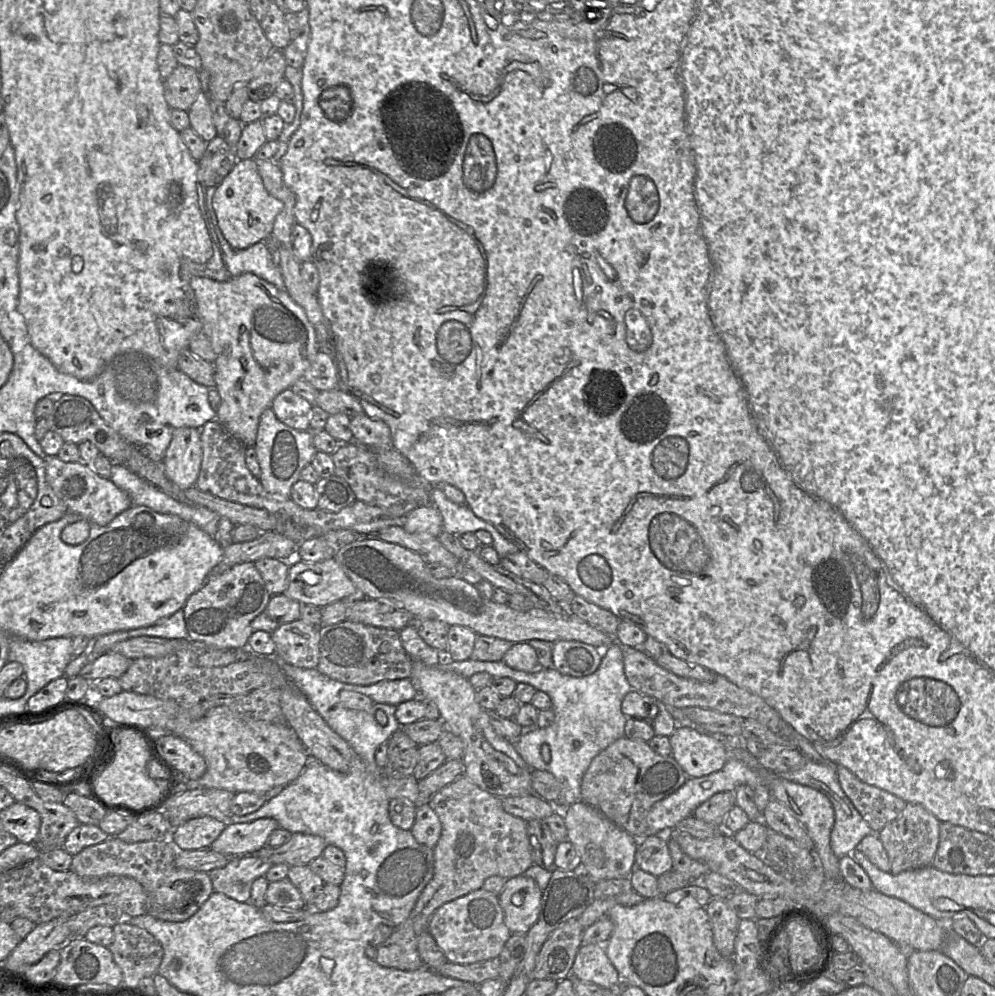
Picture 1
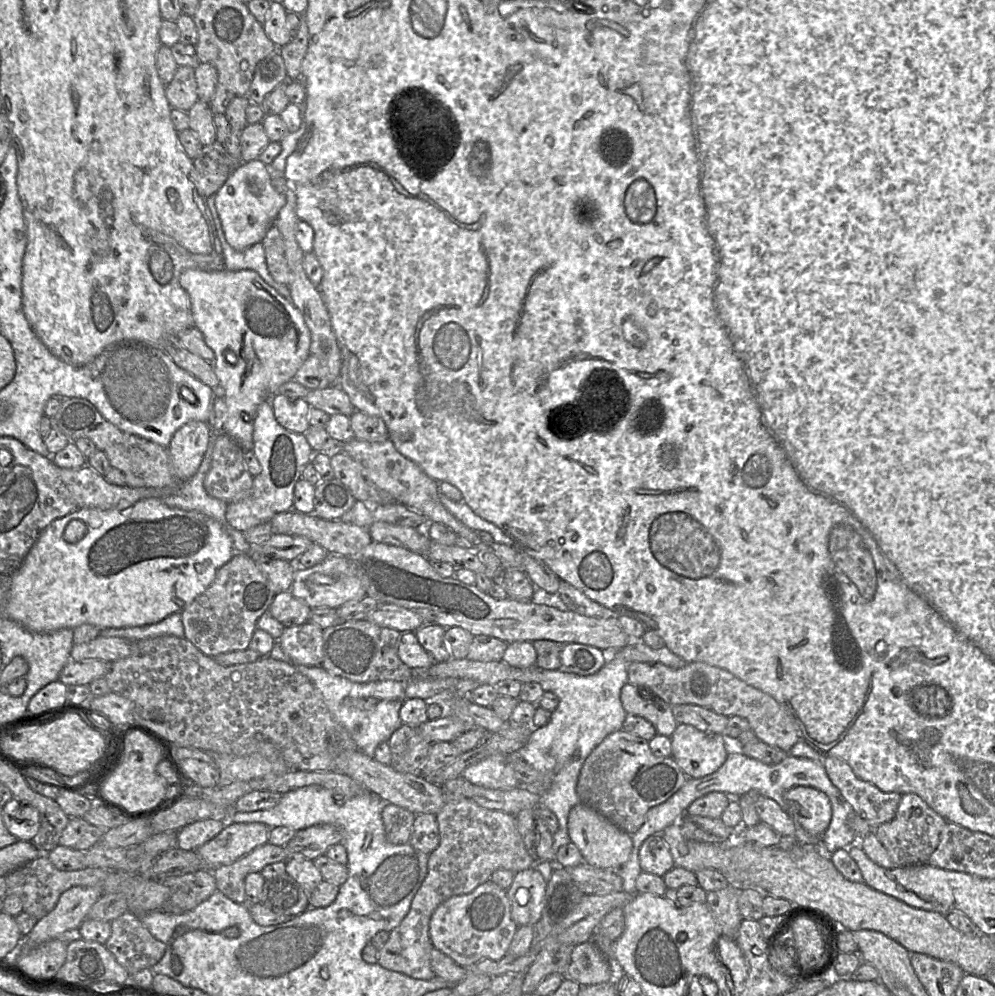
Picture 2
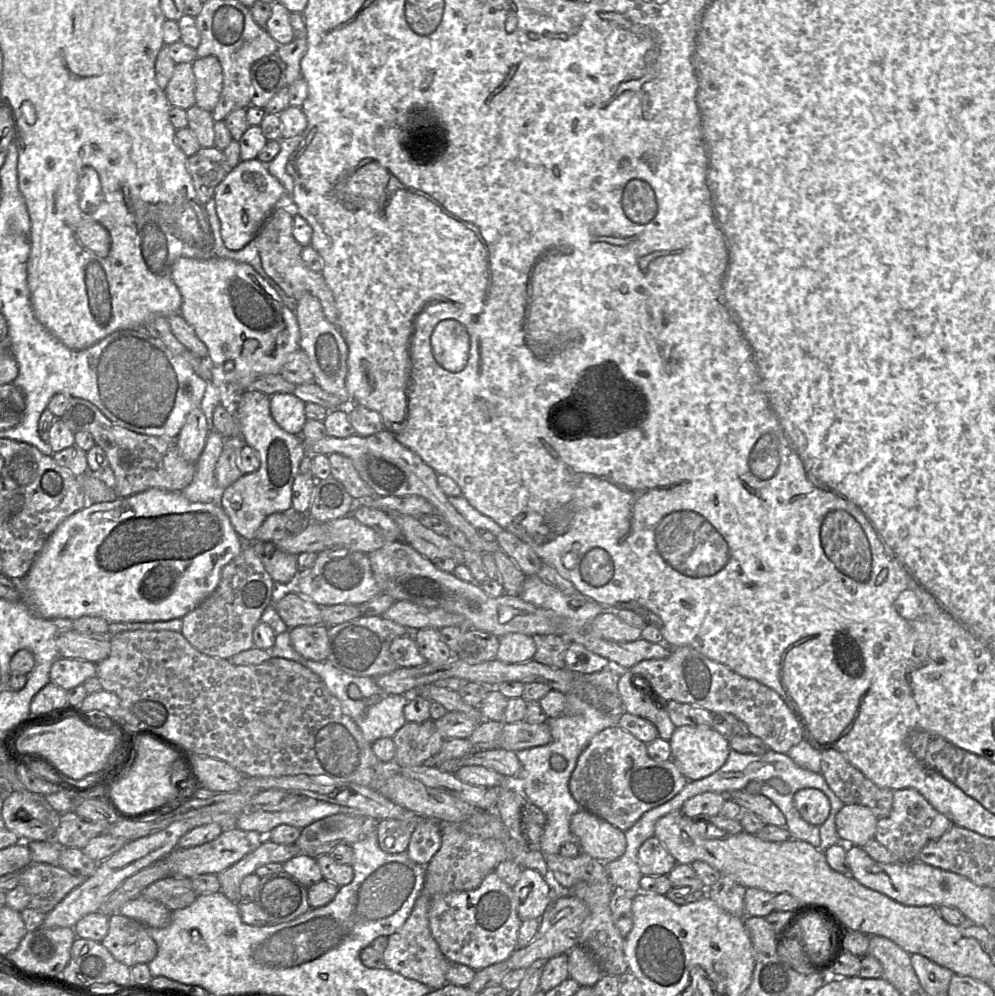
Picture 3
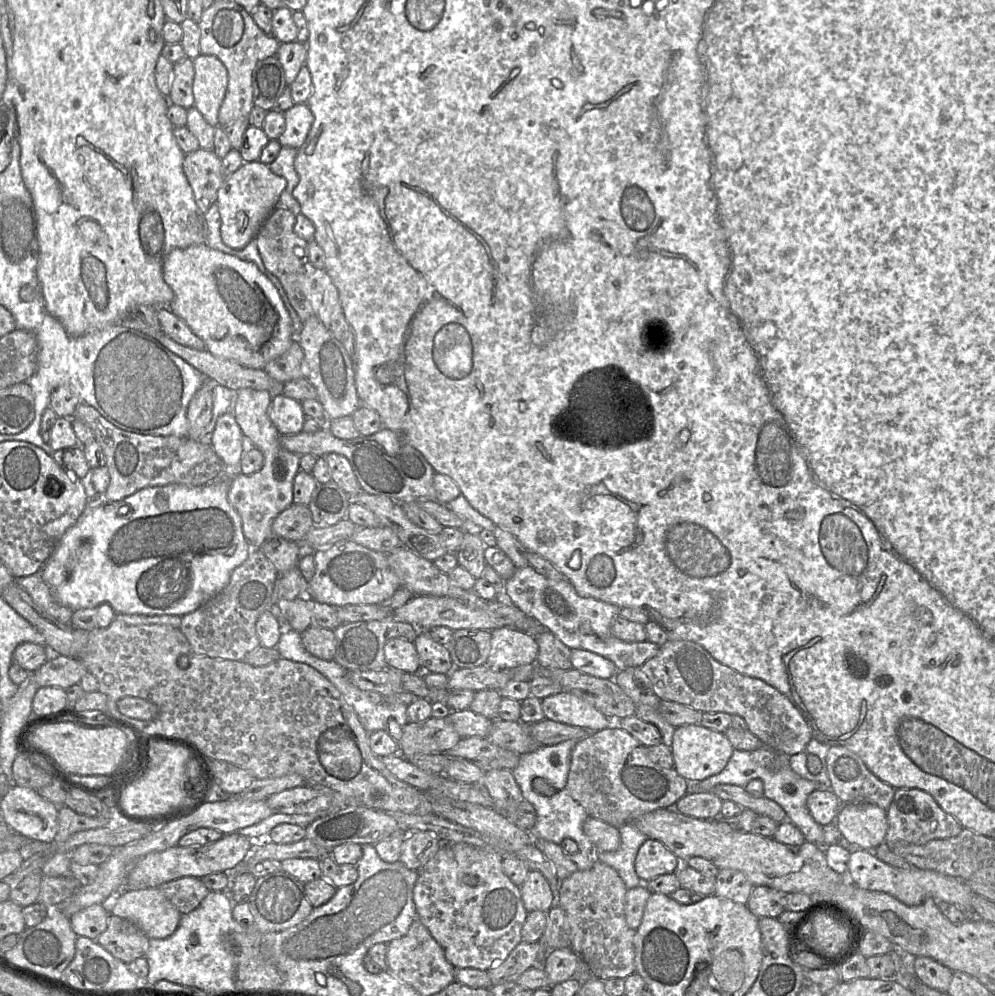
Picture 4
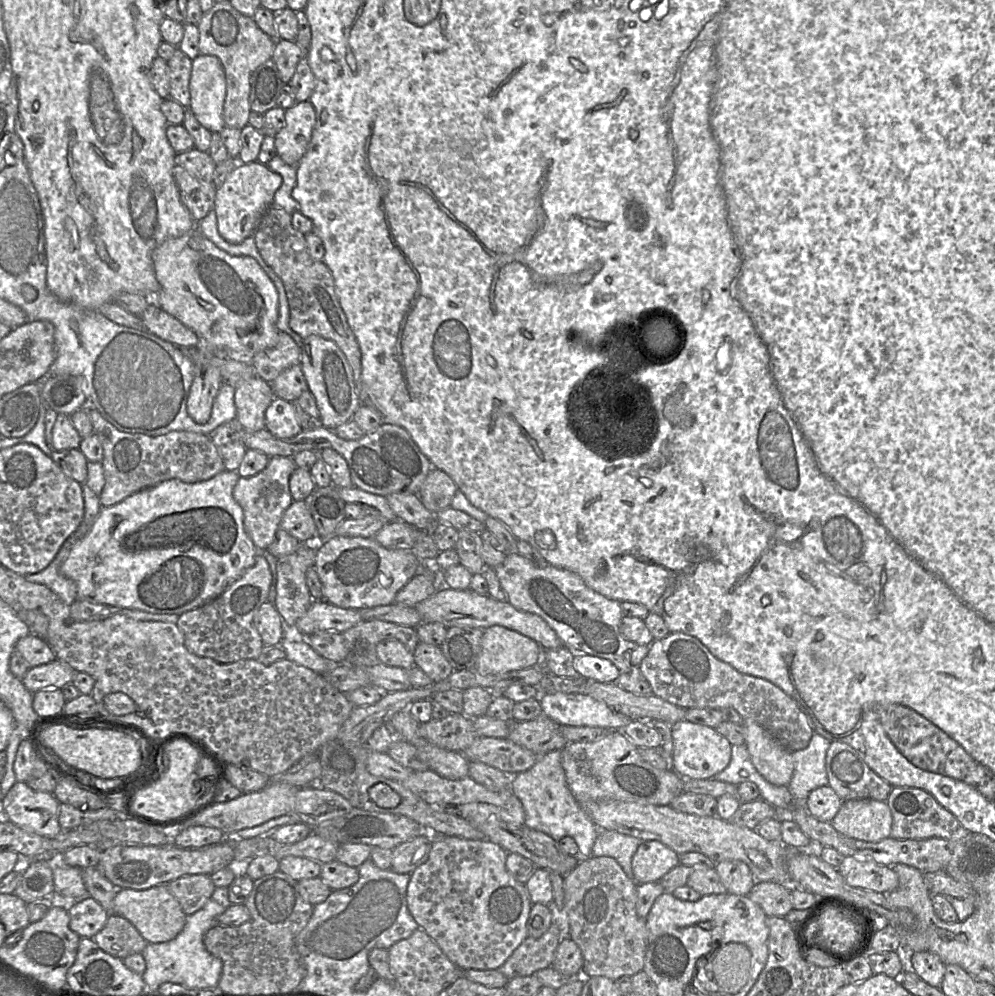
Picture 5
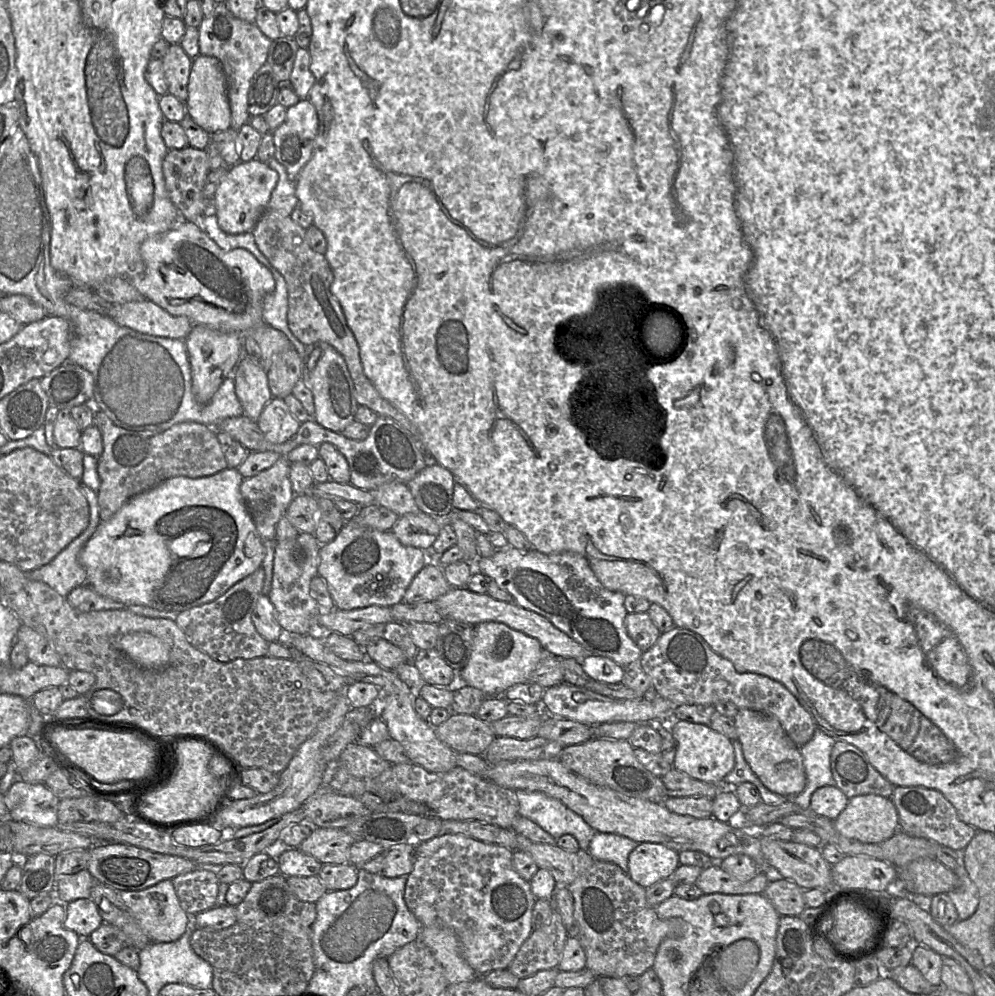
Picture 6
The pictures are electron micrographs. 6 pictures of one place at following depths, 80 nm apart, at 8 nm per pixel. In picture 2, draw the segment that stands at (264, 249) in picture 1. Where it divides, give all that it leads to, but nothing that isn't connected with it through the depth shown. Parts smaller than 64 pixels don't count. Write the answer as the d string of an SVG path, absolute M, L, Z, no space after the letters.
M208 197L205 200L211 212L217 236L221 244L221 257L225 269L229 271L253 270L279 294L291 301L291 294L288 287L276 282L268 271L262 242L253 244L244 250L233 249L225 239L215 206L215 197Z

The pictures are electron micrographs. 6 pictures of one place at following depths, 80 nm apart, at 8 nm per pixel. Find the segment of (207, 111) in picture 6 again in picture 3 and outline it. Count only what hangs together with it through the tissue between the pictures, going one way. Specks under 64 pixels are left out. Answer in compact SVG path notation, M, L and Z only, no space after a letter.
M215 56L196 58L192 62L195 75L195 105L212 112L223 87L223 72Z

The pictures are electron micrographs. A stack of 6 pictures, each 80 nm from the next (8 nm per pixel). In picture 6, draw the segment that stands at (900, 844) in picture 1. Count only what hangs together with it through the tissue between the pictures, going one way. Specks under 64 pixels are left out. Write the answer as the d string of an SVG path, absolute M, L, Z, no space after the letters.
M923 786L894 787L890 797L899 821L899 831L909 836L926 838L956 851L963 851L976 834L976 829L960 820L953 805L935 789Z

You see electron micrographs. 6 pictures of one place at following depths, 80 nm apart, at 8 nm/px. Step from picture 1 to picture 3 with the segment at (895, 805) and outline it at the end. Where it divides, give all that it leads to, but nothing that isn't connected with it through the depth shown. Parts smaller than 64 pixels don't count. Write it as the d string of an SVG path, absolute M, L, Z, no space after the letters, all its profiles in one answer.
M831 748L822 752L821 773L844 804L866 806L878 818L889 815L894 791L874 784L839 751Z

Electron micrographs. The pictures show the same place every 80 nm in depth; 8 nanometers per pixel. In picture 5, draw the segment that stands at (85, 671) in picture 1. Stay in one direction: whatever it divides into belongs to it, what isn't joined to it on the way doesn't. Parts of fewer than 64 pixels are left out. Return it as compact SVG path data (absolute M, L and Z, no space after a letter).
M55 659L47 664L30 667L21 679L23 685L31 692L42 689L62 689L72 683L77 671L68 663Z

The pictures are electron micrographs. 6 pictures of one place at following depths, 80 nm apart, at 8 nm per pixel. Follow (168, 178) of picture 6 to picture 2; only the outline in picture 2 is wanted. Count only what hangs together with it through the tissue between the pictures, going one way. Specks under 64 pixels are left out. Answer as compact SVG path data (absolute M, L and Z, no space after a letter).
M215 141L210 145L203 146L199 156L193 160L191 179L195 184L198 193L206 199L209 196L216 194L236 167L237 162L228 154L224 145Z

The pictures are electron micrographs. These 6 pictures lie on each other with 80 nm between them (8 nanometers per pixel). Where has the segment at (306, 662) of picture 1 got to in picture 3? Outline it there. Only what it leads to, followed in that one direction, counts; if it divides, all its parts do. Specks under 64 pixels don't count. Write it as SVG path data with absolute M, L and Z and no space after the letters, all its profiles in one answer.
M305 625L288 629L290 641L301 656L307 660L324 662L329 655L328 627Z

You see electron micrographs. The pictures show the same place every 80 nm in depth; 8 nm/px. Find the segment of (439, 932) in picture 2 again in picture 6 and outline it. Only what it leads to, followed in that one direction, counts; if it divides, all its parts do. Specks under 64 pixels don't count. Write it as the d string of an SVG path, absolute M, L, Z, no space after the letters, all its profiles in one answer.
M440 834L417 847L413 871L408 875L404 899L423 927L442 926L454 932L461 954L479 976L508 969L524 941L533 931L532 911L536 897L530 881L520 877L512 865L512 850L460 834Z

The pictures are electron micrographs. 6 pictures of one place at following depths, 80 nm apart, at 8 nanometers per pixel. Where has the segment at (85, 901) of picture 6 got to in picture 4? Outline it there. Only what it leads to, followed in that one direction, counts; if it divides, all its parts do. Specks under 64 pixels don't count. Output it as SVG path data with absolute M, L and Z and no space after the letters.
M93 904L70 916L70 925L75 934L96 940L106 929L109 904Z

